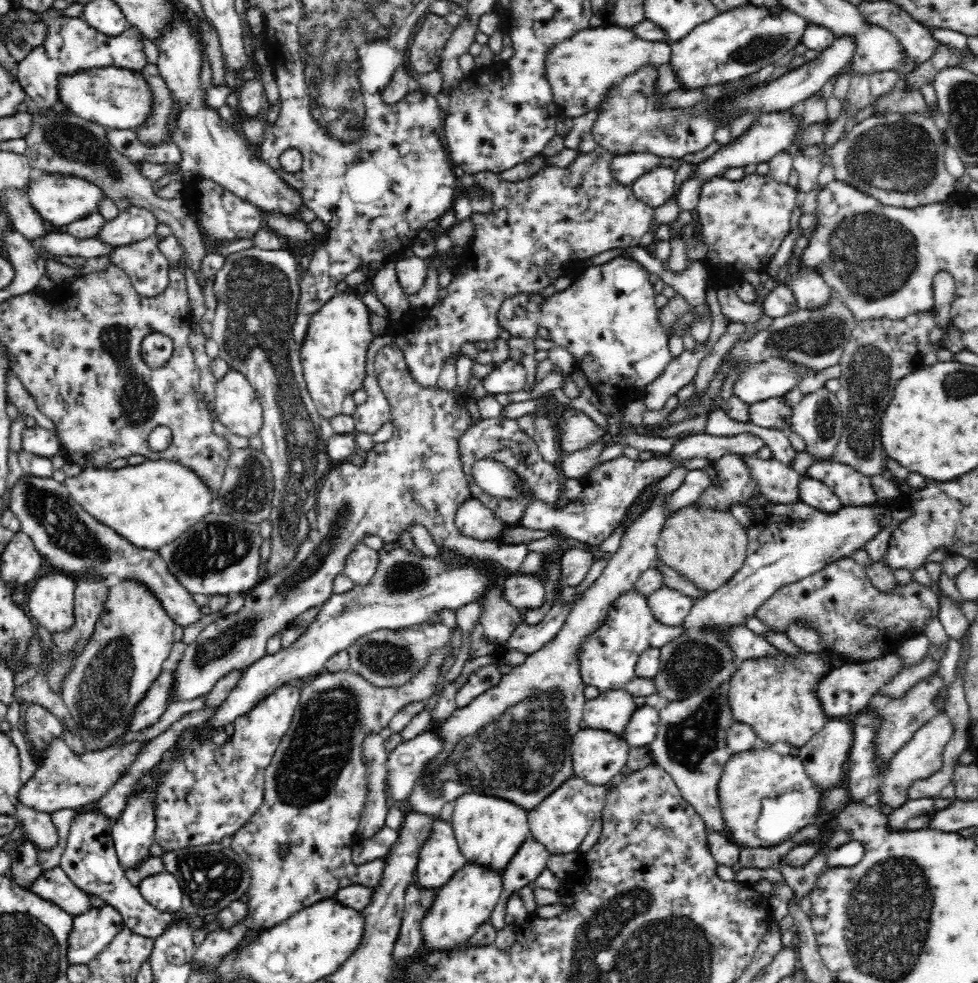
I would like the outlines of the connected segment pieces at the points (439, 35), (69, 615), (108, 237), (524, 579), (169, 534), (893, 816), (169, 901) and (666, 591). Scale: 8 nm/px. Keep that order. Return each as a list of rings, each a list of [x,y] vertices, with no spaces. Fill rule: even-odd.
[[[426,14],[407,47],[408,67],[420,74],[438,71],[441,50],[450,38],[451,30],[444,18],[436,14]]]
[[[60,572],[40,577],[28,596],[28,612],[54,634],[65,634],[77,622],[75,580]]]
[[[130,205],[112,220],[105,221],[100,232],[100,241],[112,246],[124,246],[142,242],[156,235],[158,219],[147,208]]]
[[[511,575],[502,583],[505,584],[505,596],[509,603],[517,605],[518,608],[532,609],[544,602],[546,585],[539,575]]]
[[[146,459],[136,466],[127,465],[116,470],[102,470],[88,468],[78,472],[77,476],[66,478],[64,482],[72,500],[83,509],[87,515],[94,517],[98,522],[105,524],[126,539],[135,547],[157,551],[165,544],[176,540],[186,529],[196,524],[208,514],[217,511],[216,501],[212,500],[211,493],[206,485],[194,472],[180,464],[166,460]]]
[[[938,794],[906,801],[900,808],[894,809],[889,814],[889,824],[892,824],[893,828],[926,828],[938,812],[934,808],[936,798],[939,798]]]
[[[164,872],[147,876],[139,884],[142,896],[163,912],[179,912],[183,894],[177,876]]]
[[[666,585],[657,588],[646,598],[650,614],[664,627],[678,627],[692,608],[694,599]]]

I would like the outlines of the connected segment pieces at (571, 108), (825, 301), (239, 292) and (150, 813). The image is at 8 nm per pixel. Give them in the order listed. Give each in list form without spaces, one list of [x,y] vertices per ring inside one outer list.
[[[617,25],[580,29],[566,40],[555,41],[544,57],[543,78],[550,84],[553,102],[568,117],[595,110],[604,93],[619,77],[634,72],[640,65],[653,61],[658,67],[670,62],[673,47],[664,42],[650,42],[635,36],[627,27]]]
[[[798,253],[793,254],[791,275],[785,280],[785,284],[792,285],[799,308],[816,311],[821,310],[822,307],[828,307],[834,296],[832,289],[820,275],[814,274],[814,271],[802,271],[801,275],[796,275],[796,258]]]
[[[258,247],[249,248],[240,252],[231,253],[227,258],[226,264],[215,274],[215,280],[213,282],[213,291],[217,298],[217,307],[213,312],[210,322],[213,327],[211,330],[211,338],[216,341],[219,346],[219,357],[228,363],[230,369],[236,372],[242,373],[248,379],[248,382],[252,385],[252,388],[258,395],[258,400],[261,402],[263,408],[263,416],[265,423],[263,424],[260,437],[263,443],[263,454],[267,457],[267,460],[271,465],[271,472],[274,478],[274,493],[273,502],[270,517],[268,518],[273,526],[271,531],[271,555],[267,560],[264,568],[264,577],[272,577],[275,573],[278,573],[288,562],[294,558],[295,552],[298,550],[299,544],[302,544],[310,530],[310,524],[306,518],[308,512],[316,505],[316,490],[318,490],[318,482],[326,472],[328,467],[333,464],[331,459],[327,456],[326,444],[321,438],[320,430],[320,413],[313,403],[312,397],[307,389],[305,376],[303,375],[303,366],[301,359],[301,348],[295,343],[293,335],[293,324],[296,312],[296,306],[298,304],[298,294],[300,292],[299,282],[302,274],[302,268],[299,266],[299,260],[292,255],[290,251],[286,249],[270,250],[261,249]]]
[[[169,767],[154,768],[150,772],[149,781],[139,784],[128,796],[124,810],[114,820],[112,825],[112,836],[121,866],[126,869],[135,868],[139,861],[152,856],[150,846],[155,842],[157,831],[157,792],[165,782],[165,776],[169,774]]]

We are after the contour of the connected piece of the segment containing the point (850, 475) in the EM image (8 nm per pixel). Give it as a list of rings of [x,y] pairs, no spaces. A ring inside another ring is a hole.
[[[814,461],[805,475],[827,484],[843,507],[874,508],[879,504],[872,490],[871,477],[839,462]]]

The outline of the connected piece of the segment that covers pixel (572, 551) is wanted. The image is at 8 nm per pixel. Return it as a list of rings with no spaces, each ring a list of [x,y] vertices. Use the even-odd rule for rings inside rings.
[[[570,547],[561,556],[561,576],[559,585],[578,586],[585,578],[589,569],[595,562],[595,556],[591,551],[581,547]]]

